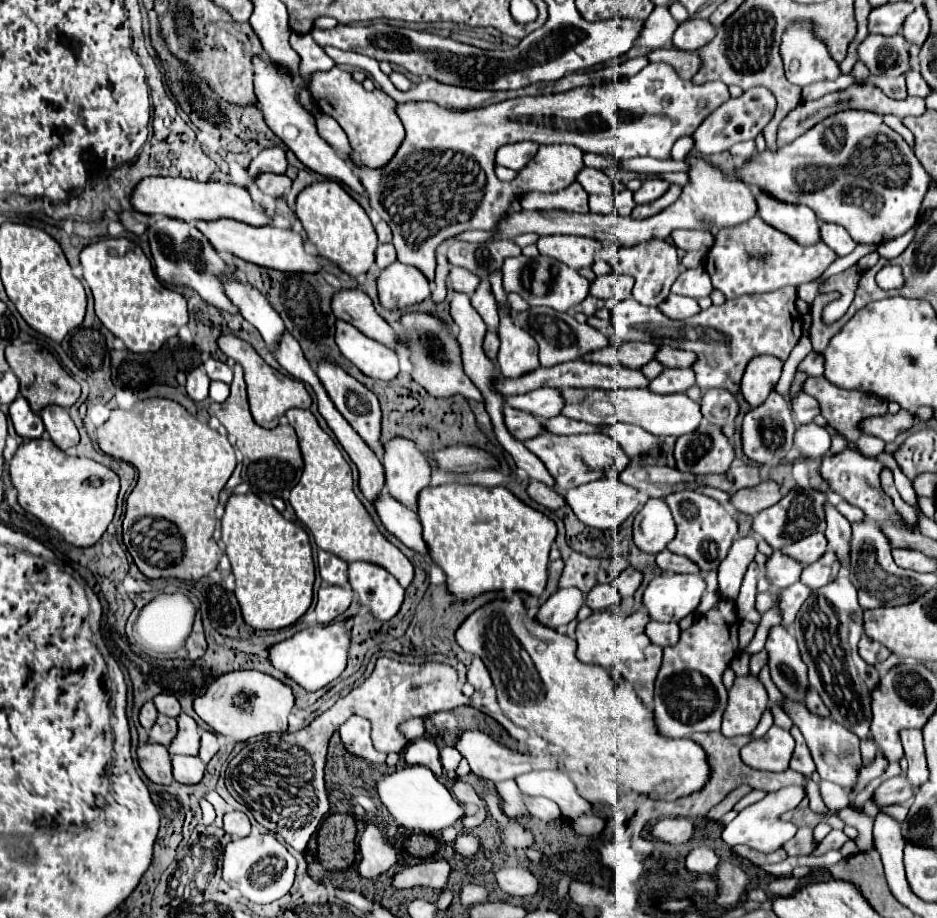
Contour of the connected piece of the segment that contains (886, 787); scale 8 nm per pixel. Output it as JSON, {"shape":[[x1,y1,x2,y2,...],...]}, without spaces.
{"shape":[[896,776,890,780,884,780,872,794,872,800,876,802,876,806,884,806,884,804,904,804,912,798,912,788,908,784,908,778]]}

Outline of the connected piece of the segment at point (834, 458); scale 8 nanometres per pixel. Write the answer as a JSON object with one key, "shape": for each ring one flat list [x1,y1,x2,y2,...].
{"shape":[[850,448,838,454,828,454,820,462,820,476,824,478,828,488,840,494,848,504,858,506,866,514,866,518,876,520,876,522,890,522,898,528,908,528,908,524,904,524,904,518,896,512,892,498,886,496,884,490,880,488,880,480,878,480,880,470,882,470,882,464,876,458,864,458,860,452,850,450]]}

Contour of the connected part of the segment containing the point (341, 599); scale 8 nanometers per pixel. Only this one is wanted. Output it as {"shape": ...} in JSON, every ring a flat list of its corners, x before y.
{"shape":[[324,584,318,590,318,602,314,608,318,624,330,624,350,606,350,602,352,602,352,588]]}

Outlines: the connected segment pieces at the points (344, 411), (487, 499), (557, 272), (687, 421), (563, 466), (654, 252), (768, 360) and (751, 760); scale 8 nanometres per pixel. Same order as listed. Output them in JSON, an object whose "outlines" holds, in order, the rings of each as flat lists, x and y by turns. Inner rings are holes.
{"outlines":[[[328,360,318,362,316,374,318,374,318,378,322,380,322,384,324,384,330,400,332,400,334,406,338,408,338,412,348,420,348,424,358,432,358,436,360,436,372,450,376,450,378,445,380,445,382,422,382,412,380,412,378,398,376,398,364,384,360,384,356,378,348,376,340,366,336,366,336,364,328,362]],[[474,484,428,486,418,496,418,516,430,558,444,570,454,604,466,604,484,592,542,594,556,524,520,502,510,490]],[[520,254,516,258,508,258,508,260,504,260,502,272,504,272,506,292,520,294,530,306,548,306,558,312,568,312,570,308,578,306,588,296,590,282,576,270,572,270,566,264,562,264,554,258,548,258,548,256,526,258]],[[638,388,638,390,592,390,590,396,586,396,584,402,580,404,572,404,572,406,564,406,562,414,574,420,582,420,586,422,588,416,592,416,592,420,596,424,614,424,614,422,624,422,624,424,634,424,644,428,646,432,654,434,654,436,684,436,684,434,692,434,702,420,700,414,700,406,696,402,692,402,686,394,654,394,648,388],[596,402,608,402,612,406,612,414,606,414,604,410,600,410,602,406]],[[544,432,544,434,538,434,530,440,526,440,524,446,544,462,548,472,558,482,560,492,602,478,602,472,606,466,612,466,616,476,628,466,628,456,620,448,620,444,612,436,602,434,602,432,578,434,578,436,556,436,556,434]],[[646,240,632,246,618,246,614,242,604,242,602,250,596,254,598,258,606,260,616,272,628,274,636,280,632,296,644,304,644,306,658,306,660,300,664,300,670,294,670,284,680,274,680,260,676,256,676,246,670,240]],[[756,356,748,362,742,376,742,396,750,406,760,406,776,386,782,372,782,362,774,356]],[[772,726,762,738,752,740,740,750,744,764,754,770,766,772,784,772,794,750,794,738,788,730]]]}

